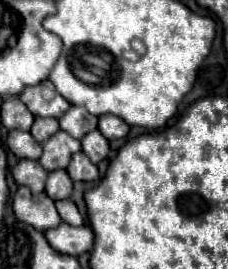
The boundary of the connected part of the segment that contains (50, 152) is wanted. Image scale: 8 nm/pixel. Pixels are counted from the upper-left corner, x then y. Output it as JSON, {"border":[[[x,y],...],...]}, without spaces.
{"border":[[[58,130],[48,142],[42,144],[42,148],[44,148],[44,154],[40,156],[40,164],[48,172],[52,172],[52,170],[68,166],[72,154],[80,152],[80,140],[72,138],[64,130]]]}

